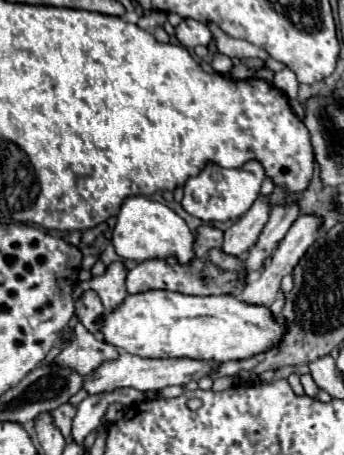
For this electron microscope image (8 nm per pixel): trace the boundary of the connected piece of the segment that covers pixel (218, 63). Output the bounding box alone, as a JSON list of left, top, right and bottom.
[212,53,232,73]

